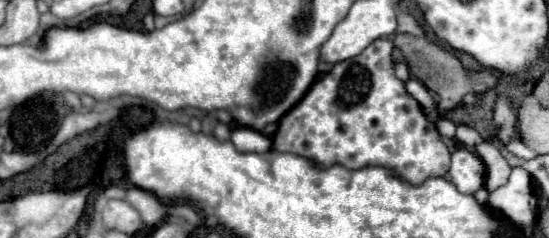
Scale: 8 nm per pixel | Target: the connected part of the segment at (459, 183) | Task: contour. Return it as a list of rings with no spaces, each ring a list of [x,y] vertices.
[[[458,148],[452,154],[452,166],[450,166],[448,174],[460,192],[474,194],[478,188],[484,186],[486,166],[474,152]]]

